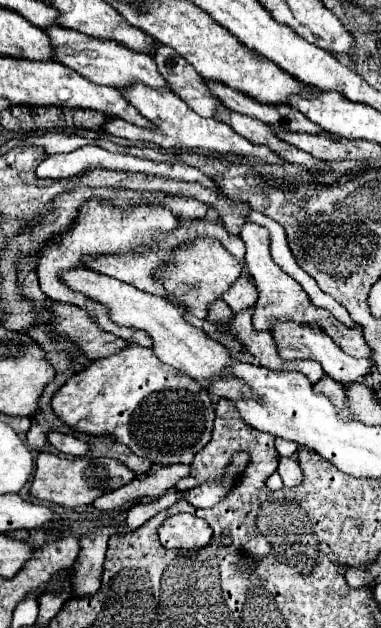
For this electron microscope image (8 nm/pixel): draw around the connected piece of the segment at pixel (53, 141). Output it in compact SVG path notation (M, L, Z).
M44 132L44 134L26 134L22 140L44 146L48 150L48 156L58 154L58 152L70 152L76 148L82 148L84 144L90 144L88 138L76 136L76 134L60 134L60 132Z

